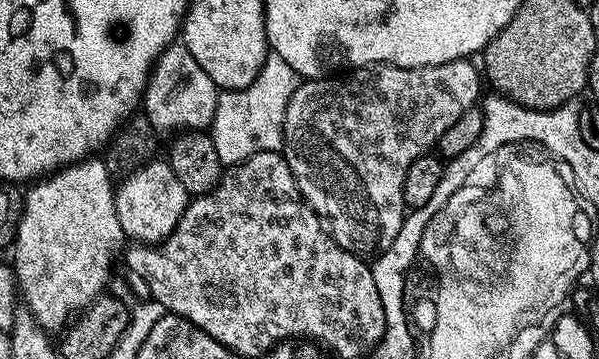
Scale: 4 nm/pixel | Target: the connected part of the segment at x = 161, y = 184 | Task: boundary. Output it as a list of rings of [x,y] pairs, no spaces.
[[[154,160],[140,166],[133,174],[124,175],[116,183],[113,199],[115,216],[119,216],[126,239],[137,244],[160,244],[179,224],[191,196],[183,184],[179,184],[175,172],[171,172],[168,161]]]

